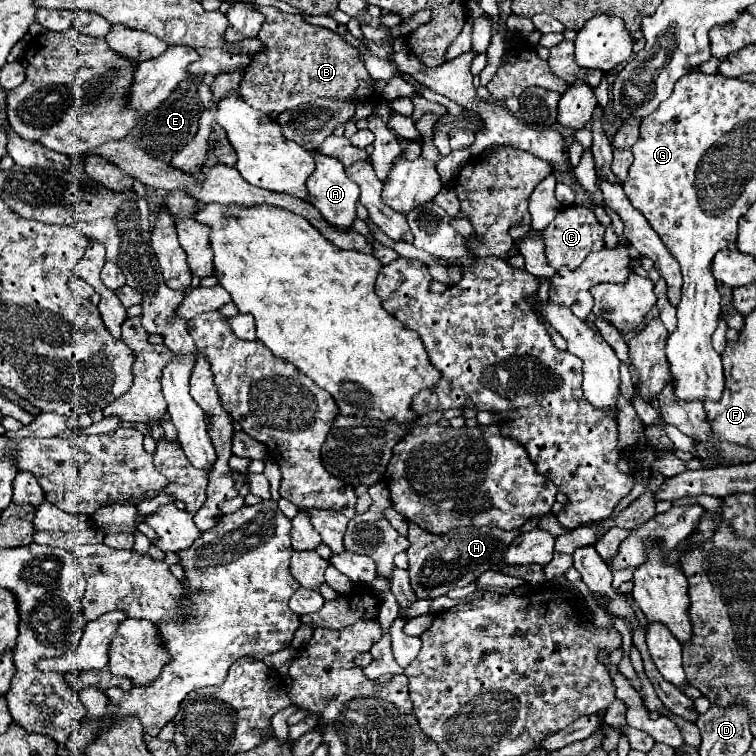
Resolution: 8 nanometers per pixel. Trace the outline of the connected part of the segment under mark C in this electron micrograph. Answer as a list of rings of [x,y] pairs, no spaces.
[[[569,206],[569,208],[563,208],[561,212],[557,212],[555,220],[541,232],[543,234],[543,242],[545,242],[545,256],[547,256],[547,262],[549,266],[553,268],[561,268],[561,266],[567,266],[571,270],[579,268],[579,264],[595,250],[603,248],[603,234],[605,234],[605,228],[597,222],[595,214],[585,208],[585,206]]]

